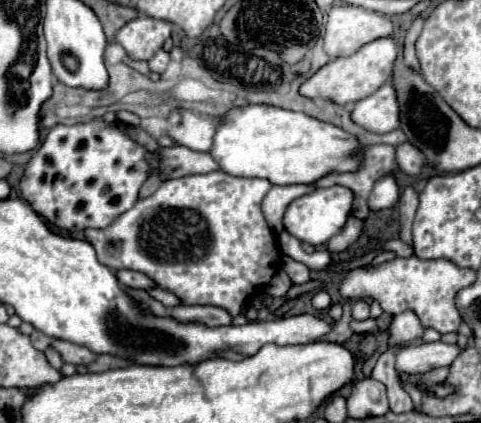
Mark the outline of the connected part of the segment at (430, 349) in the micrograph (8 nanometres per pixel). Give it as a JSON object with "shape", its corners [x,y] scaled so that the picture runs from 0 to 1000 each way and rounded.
{"shape":[[[919,806],[906,811],[877,811],[877,816],[848,816],[823,835],[823,872],[832,882],[890,882],[906,868],[936,863],[960,825],[952,816],[927,816]]]}

